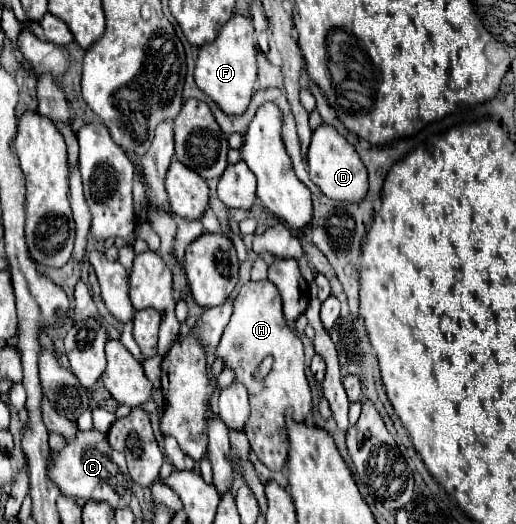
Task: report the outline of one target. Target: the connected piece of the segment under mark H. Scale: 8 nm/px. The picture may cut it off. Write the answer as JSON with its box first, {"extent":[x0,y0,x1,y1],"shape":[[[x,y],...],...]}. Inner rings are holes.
{"extent":[217,279,311,471],"shape":[[[269,279],[249,281],[239,289],[231,321],[227,323],[217,347],[217,357],[223,359],[223,363],[235,373],[235,381],[243,383],[249,391],[251,417],[245,431],[253,453],[271,471],[281,469],[287,461],[285,411],[291,407],[293,417],[297,421],[305,421],[311,411],[311,391],[305,377],[303,345],[289,329],[281,311],[281,295],[277,295],[277,287],[273,287]],[[267,355],[273,357],[273,369],[263,383],[255,383],[253,371]]]}

